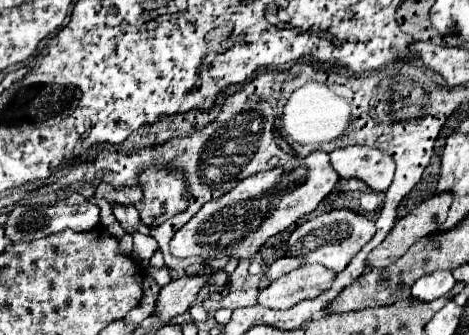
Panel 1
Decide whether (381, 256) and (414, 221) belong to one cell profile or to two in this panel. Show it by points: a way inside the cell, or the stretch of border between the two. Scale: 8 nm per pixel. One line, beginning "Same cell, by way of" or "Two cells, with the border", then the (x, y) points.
Same cell, by way of (386, 252)

